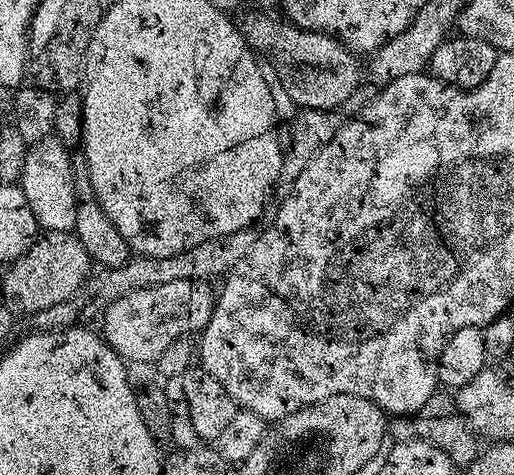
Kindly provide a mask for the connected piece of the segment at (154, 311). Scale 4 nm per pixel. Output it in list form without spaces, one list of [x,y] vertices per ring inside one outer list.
[[[174,280],[170,284],[130,291],[114,304],[110,304],[110,308],[102,315],[105,330],[103,333],[106,335],[108,346],[118,351],[125,360],[155,360],[162,356],[162,352],[170,348],[174,340],[195,335],[198,328],[208,323],[214,305],[214,290],[210,287],[208,282]]]

